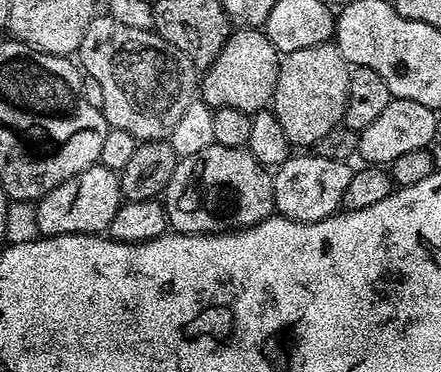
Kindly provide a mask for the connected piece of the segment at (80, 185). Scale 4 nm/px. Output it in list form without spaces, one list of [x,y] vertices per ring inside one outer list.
[[[100,163],[87,167],[87,171],[79,171],[67,183],[59,183],[47,195],[36,202],[36,221],[42,237],[54,237],[64,233],[92,233],[101,235],[106,232],[115,219],[115,211],[123,204],[121,196],[121,179],[115,172]]]

